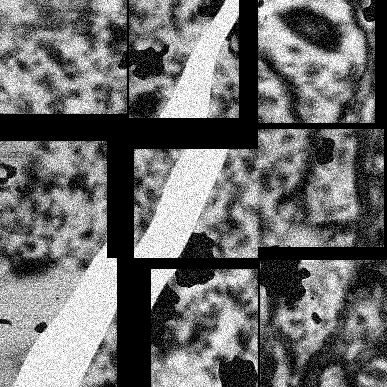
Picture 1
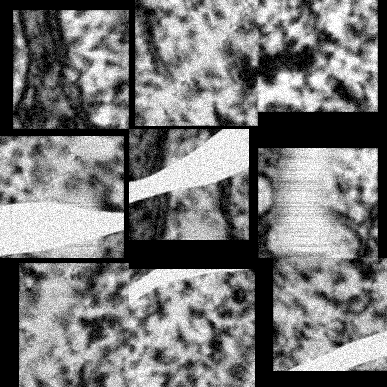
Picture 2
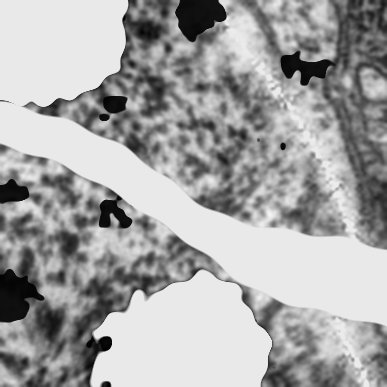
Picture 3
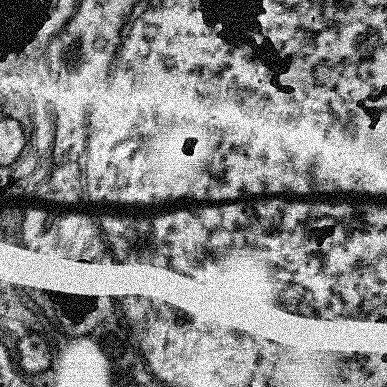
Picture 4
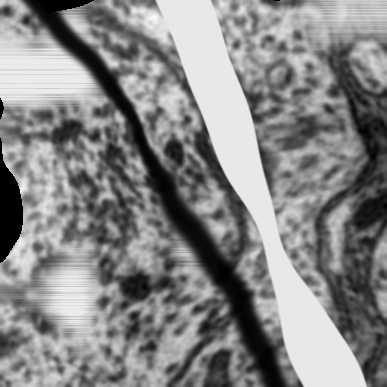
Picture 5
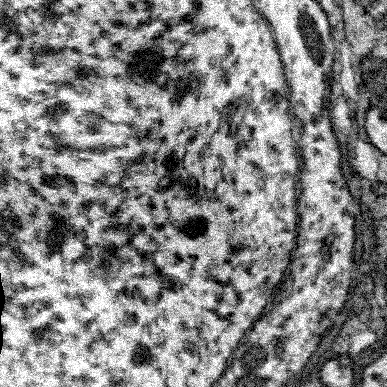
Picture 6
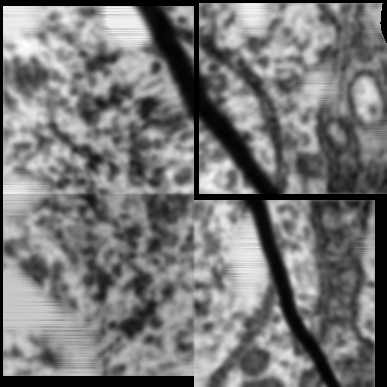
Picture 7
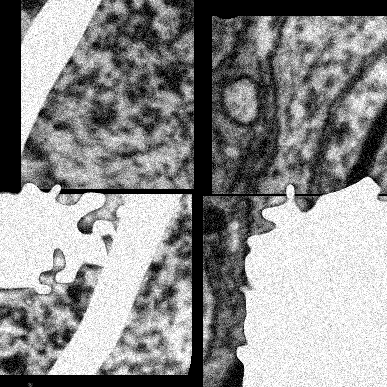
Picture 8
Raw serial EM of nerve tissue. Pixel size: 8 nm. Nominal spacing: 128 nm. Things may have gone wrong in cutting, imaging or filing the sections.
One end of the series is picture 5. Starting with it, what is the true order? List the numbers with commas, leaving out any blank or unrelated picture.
5, 8, 2, 7, 3, 1, 6, 4

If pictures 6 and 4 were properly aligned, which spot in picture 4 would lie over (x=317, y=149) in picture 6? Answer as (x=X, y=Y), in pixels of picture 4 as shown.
(x=72, y=146)

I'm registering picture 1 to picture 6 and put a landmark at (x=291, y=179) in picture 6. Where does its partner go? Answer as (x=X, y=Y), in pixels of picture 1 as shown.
(x=302, y=167)

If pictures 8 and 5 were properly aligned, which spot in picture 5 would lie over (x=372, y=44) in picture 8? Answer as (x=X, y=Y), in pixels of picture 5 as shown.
(x=233, y=45)

